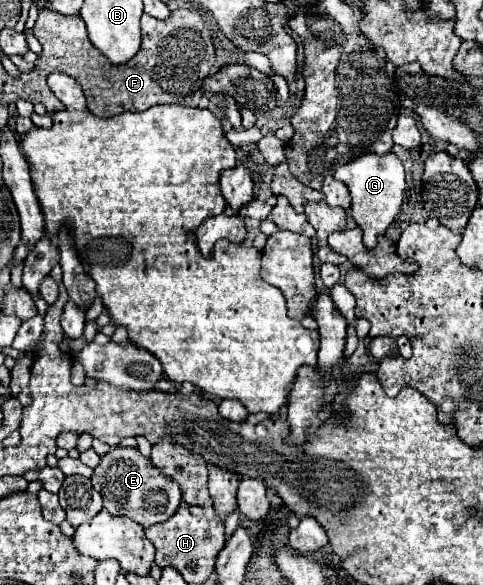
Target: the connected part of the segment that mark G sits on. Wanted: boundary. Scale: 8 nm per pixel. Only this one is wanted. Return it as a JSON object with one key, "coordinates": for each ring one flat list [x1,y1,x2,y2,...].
{"coordinates":[[364,153,362,157,356,157,354,161,338,167,334,177,350,189,352,215,354,215,358,227,364,231,364,245,374,247,376,239,386,233,388,225,398,215,402,199,404,199,406,183,404,183,402,161,394,153,386,153,386,155]]}

